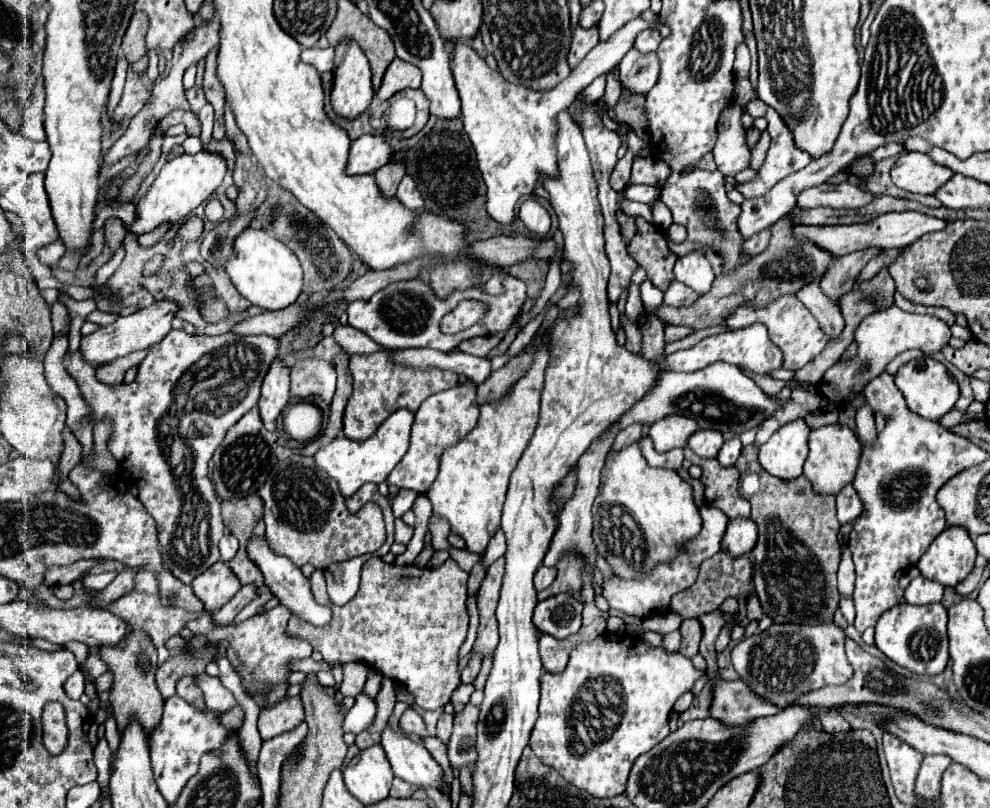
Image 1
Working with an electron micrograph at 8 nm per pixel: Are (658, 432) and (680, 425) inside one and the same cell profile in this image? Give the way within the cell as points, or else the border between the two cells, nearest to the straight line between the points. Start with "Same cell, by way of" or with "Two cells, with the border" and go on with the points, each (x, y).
Same cell, by way of (669, 434)

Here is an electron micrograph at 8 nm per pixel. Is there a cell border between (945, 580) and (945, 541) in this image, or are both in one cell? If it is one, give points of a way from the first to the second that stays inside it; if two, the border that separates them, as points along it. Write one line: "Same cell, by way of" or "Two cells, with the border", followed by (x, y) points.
Same cell, by way of (951, 567)

